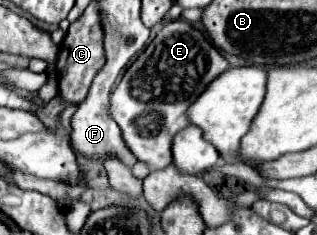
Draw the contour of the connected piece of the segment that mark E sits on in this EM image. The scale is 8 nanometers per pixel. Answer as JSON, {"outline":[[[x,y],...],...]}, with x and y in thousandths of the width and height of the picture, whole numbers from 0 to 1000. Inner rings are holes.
{"outline":[[[562,77],[530,94],[391,306],[379,357],[347,400],[353,494],[410,647],[435,689],[454,689],[473,732],[511,723],[543,689],[543,579],[599,528],[587,502],[593,451],[644,391],[656,349],[713,289],[713,247],[650,170],[650,153]]]}

